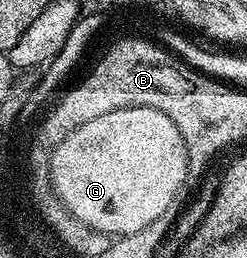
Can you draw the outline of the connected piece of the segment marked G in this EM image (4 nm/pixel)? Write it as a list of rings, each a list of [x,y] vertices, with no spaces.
[[[150,107],[103,113],[97,123],[83,125],[75,132],[53,159],[57,191],[85,223],[129,234],[151,225],[167,205],[177,203],[177,190],[189,174],[189,154],[175,121]]]

